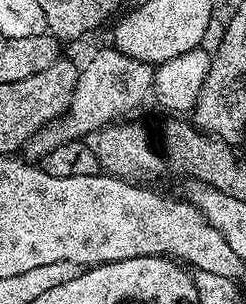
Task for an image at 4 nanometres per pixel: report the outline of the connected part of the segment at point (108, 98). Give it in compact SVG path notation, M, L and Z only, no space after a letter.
M106 48L99 51L86 66L80 67L68 110L54 122L48 122L42 130L35 132L35 136L31 136L31 140L25 142L24 157L39 160L47 156L47 152L59 148L59 144L88 139L103 127L132 115L129 113L139 109L145 97L153 94L153 72L154 67L150 63L135 60L118 50Z

